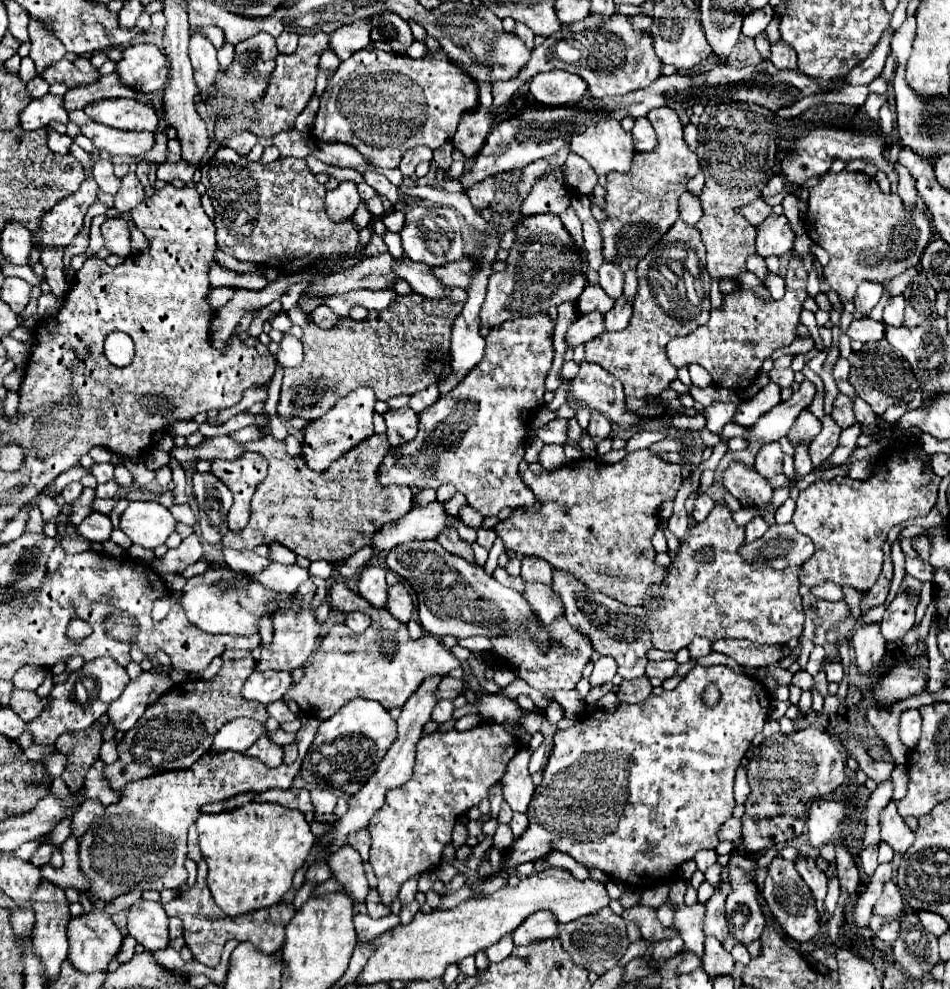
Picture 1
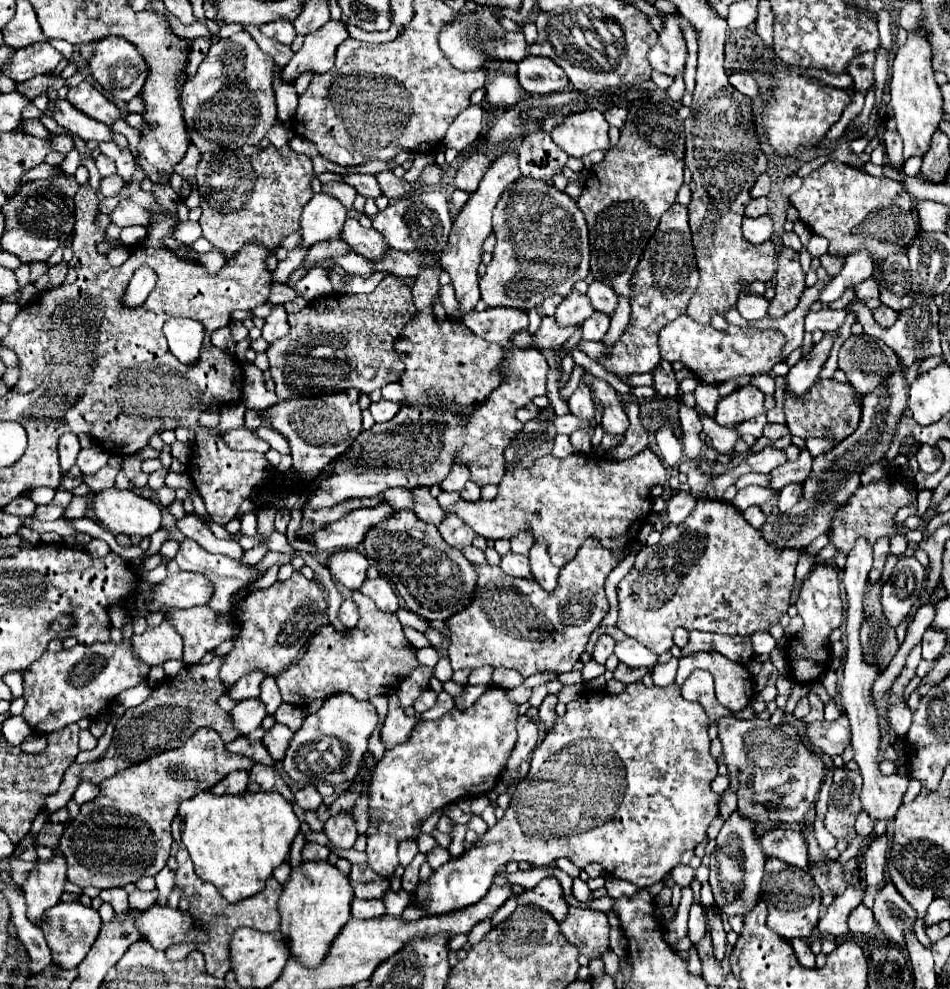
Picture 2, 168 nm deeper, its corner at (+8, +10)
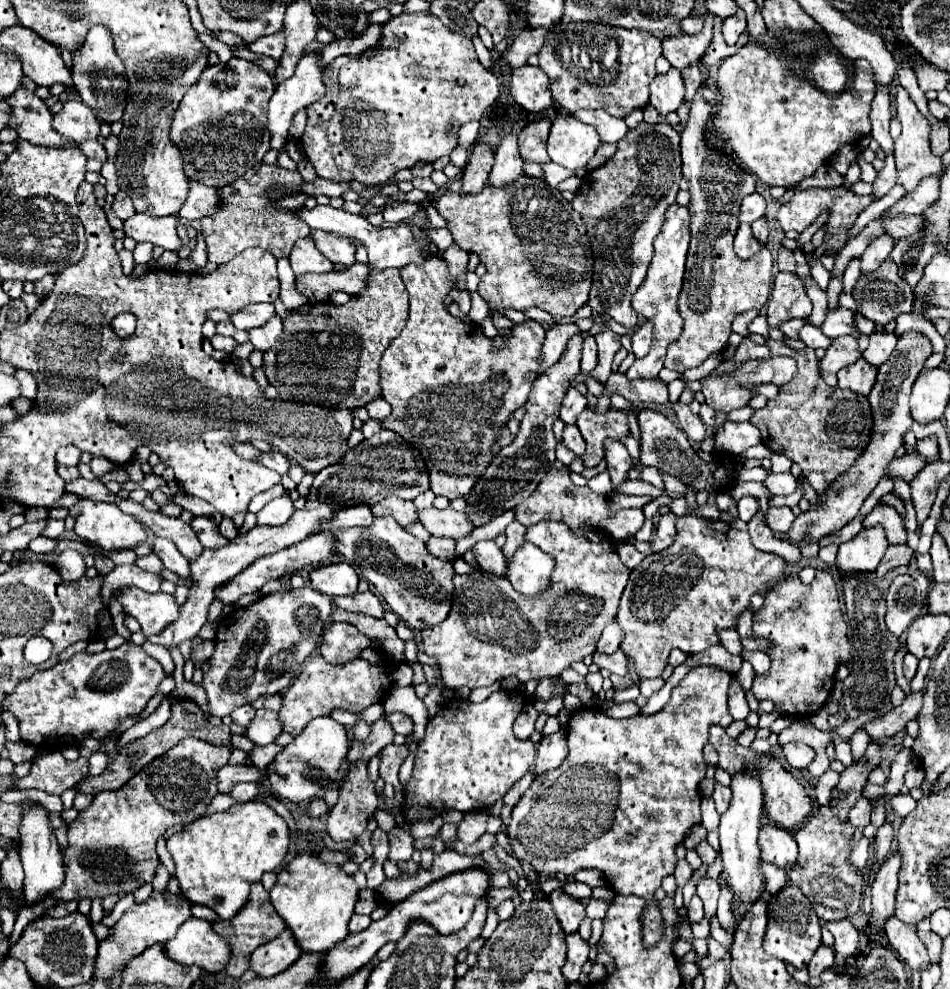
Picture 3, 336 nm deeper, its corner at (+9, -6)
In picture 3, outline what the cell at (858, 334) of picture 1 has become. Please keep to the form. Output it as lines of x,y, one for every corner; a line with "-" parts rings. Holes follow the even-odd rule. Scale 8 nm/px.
804,324
800,330
800,340
808,346
808,348
828,348
832,344
832,338
824,336
824,332
820,332
820,328
812,326
812,324

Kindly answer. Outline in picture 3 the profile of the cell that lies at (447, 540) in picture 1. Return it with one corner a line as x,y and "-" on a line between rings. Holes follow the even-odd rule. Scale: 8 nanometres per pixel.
388,496
376,504
370,506
374,516
392,516
398,524
402,526
412,526
412,524
418,524
418,516
416,516
416,506
414,502
406,502
406,500
400,500
396,496

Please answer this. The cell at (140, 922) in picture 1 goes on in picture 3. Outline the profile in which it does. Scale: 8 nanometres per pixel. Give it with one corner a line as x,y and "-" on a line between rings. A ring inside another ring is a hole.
188,918
172,938
164,944
168,956
182,966
198,966
204,972
222,972
228,964
228,944
212,930
210,922

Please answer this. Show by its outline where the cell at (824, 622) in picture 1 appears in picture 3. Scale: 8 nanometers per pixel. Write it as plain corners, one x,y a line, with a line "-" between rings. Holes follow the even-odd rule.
758,512
750,522
748,522
748,534
752,538
752,544
762,550
762,552
774,552
774,554
780,554
784,556
786,560
790,560
792,564
800,562
802,558
802,552
798,546
794,544
788,544
788,542
782,542
778,538
772,536
772,530
768,528
766,524
766,518
762,512

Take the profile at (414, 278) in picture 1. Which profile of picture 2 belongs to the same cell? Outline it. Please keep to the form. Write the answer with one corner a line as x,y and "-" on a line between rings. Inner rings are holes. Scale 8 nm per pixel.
353,218
345,220
341,240
345,244
349,244
349,248
355,254
359,254
367,260
373,260
373,262
381,260
383,250
389,250
389,246
381,240
381,236
377,236
377,230
373,230
373,228
367,230
359,224
359,220
353,220

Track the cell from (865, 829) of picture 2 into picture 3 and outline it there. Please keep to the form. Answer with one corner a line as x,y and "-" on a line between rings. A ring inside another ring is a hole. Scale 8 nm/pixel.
860,798
860,800
856,802
856,806
850,810
848,820
850,820
850,824
852,824
854,828
864,828
864,826
870,824
870,812
872,812
870,802
868,802
866,798

